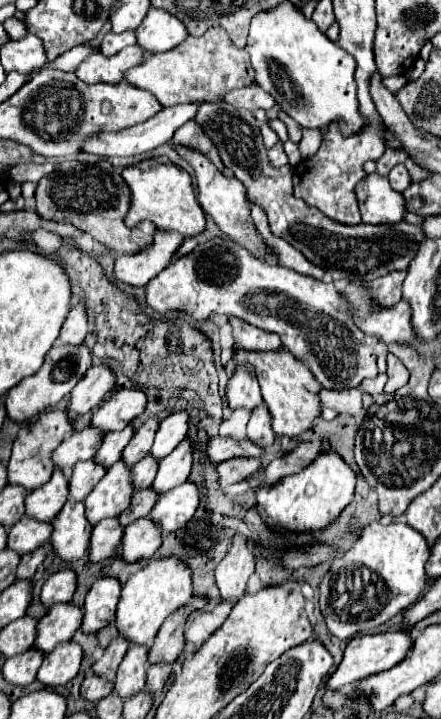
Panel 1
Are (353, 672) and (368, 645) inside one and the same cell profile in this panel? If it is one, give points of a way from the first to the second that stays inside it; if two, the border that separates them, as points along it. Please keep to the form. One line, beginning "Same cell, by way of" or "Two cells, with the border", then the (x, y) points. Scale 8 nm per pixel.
Same cell, by way of (363, 661)

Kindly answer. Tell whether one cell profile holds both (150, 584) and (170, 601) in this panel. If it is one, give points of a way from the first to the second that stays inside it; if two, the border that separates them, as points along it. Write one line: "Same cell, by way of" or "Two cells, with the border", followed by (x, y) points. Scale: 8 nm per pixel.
Same cell, by way of (168, 597)

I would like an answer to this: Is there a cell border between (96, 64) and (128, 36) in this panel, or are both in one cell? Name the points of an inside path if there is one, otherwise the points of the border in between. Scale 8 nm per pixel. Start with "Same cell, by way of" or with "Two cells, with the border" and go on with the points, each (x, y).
Two cells, with the border (98, 52), (101, 52), (103, 55), (106, 56), (111, 56), (115, 55), (115, 53), (119, 53), (121, 49), (136, 44)

